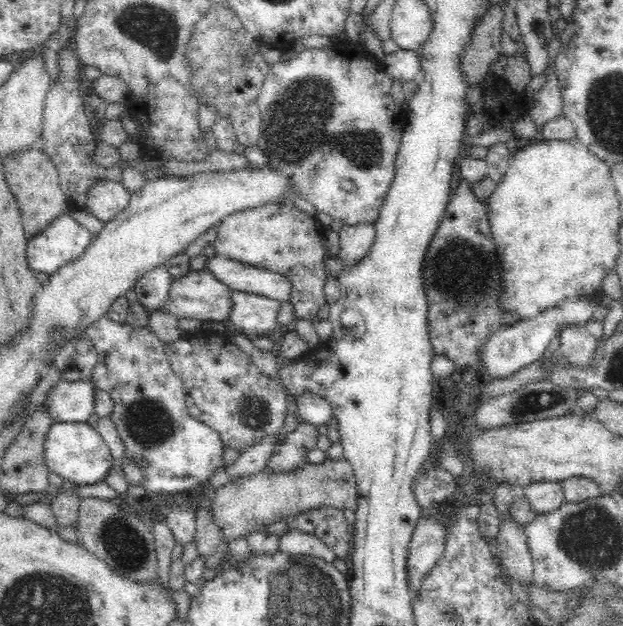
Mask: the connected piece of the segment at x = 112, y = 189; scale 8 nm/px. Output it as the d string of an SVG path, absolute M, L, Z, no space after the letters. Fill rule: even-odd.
M103 180L89 189L85 209L97 219L108 222L127 207L129 199L131 192L123 183Z

